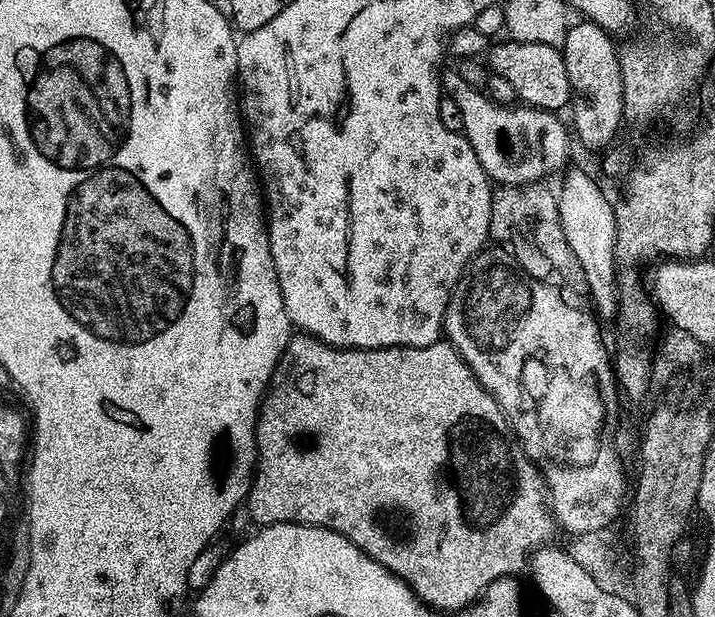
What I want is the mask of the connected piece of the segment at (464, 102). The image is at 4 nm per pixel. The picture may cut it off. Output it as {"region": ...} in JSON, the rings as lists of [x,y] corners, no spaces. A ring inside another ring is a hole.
{"region":[[[452,66],[441,71],[440,82],[443,95],[457,104],[464,123],[464,137],[470,146],[474,146],[474,154],[478,154],[478,162],[482,162],[482,170],[486,170],[489,180],[500,186],[539,184],[547,181],[551,172],[561,167],[560,172],[568,164],[574,136],[569,125],[559,120],[561,117],[557,113],[494,102],[487,91],[464,82]]]}

